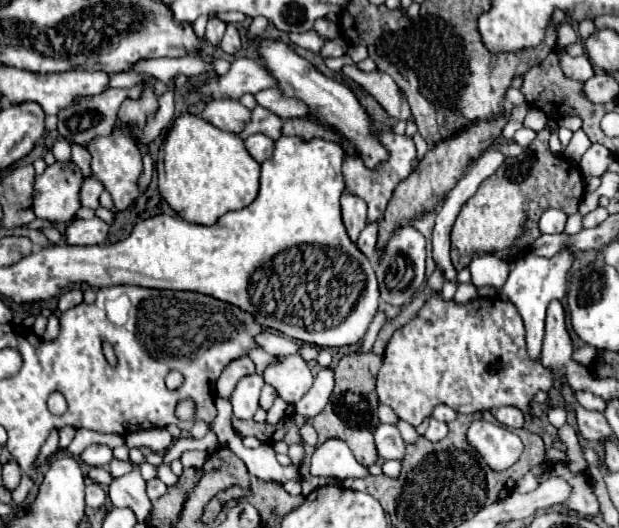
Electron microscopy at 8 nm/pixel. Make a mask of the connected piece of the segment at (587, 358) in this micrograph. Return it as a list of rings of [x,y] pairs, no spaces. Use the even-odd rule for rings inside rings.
[[[583,346],[583,348],[579,348],[579,350],[575,350],[575,354],[573,354],[573,358],[579,362],[579,364],[583,364],[583,366],[591,366],[593,364],[593,360],[597,358],[597,354],[599,354],[601,350],[599,348],[593,348],[593,346]]]

